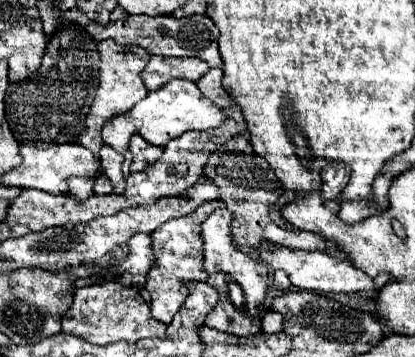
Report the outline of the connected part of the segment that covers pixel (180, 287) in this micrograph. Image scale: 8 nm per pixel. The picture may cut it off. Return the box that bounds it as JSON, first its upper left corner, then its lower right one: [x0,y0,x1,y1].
[147,201,223,325]

